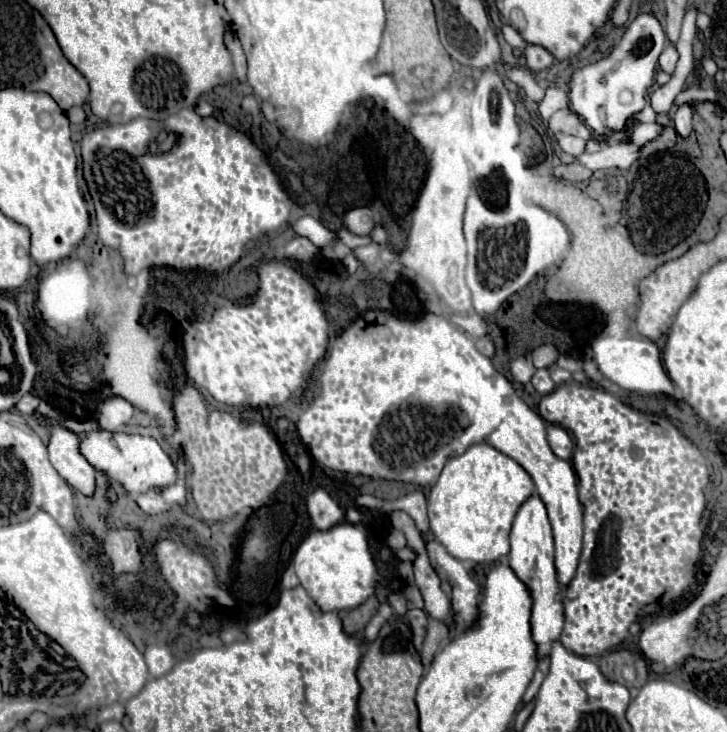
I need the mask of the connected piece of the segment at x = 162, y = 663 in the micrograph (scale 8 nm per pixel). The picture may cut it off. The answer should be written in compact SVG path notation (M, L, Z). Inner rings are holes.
M155 644L145 648L145 662L147 662L149 674L153 678L167 674L169 668L173 668L173 664L175 664L171 650L163 648L163 646L155 646Z

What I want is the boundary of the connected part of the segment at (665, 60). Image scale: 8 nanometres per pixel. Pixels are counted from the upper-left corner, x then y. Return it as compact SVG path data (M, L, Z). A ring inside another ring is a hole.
M667 46L663 52L661 52L661 56L659 56L659 68L663 70L663 72L667 72L667 74L671 74L673 70L675 70L675 64L677 64L677 50L675 50L675 46Z

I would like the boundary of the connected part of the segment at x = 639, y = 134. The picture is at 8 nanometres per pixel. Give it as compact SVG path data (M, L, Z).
M639 124L633 132L631 132L631 144L637 144L637 146L643 146L647 144L649 140L657 138L661 134L661 126L659 124Z

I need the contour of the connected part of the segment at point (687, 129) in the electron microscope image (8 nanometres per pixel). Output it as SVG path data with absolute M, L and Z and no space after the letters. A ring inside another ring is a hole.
M681 104L677 108L673 124L675 124L675 130L681 138L689 138L689 134L693 132L693 112L691 112L689 104Z

